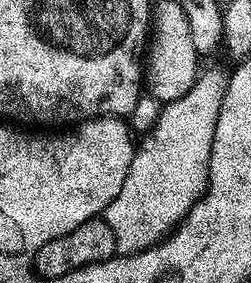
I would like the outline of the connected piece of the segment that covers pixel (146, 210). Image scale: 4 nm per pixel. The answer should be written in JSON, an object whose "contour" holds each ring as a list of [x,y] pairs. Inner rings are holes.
{"contour":[[[201,70],[182,97],[159,108],[156,124],[150,128],[152,136],[139,140],[118,197],[102,213],[114,229],[119,254],[138,255],[167,239],[207,191],[214,129],[227,87],[225,72]]]}

